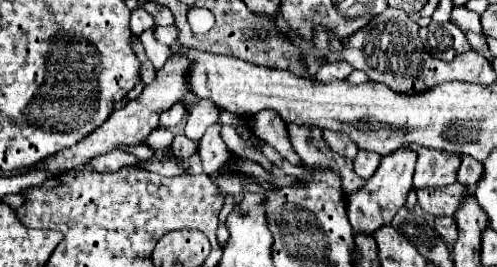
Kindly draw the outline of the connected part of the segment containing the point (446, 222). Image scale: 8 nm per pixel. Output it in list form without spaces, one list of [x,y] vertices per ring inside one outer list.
[[[437,217],[437,233],[443,237],[443,241],[453,243],[457,239],[457,223],[453,217]]]

